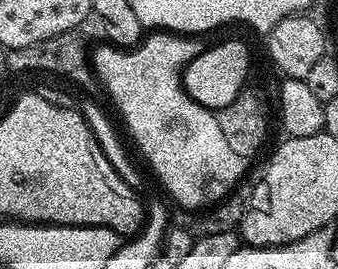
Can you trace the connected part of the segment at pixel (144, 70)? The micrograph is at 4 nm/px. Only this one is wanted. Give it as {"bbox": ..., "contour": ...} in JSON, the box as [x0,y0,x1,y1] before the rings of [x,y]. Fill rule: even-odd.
{"bbox":[92,32,248,208],"contour":[[[154,32],[151,36],[143,37],[142,41],[138,43],[137,46],[133,48],[115,48],[110,44],[102,44],[102,47],[98,51],[93,51],[92,54],[92,69],[96,75],[97,81],[99,83],[103,82],[106,85],[106,90],[110,93],[110,98],[112,101],[118,105],[118,110],[122,113],[122,118],[126,121],[126,126],[130,129],[130,134],[134,137],[134,142],[136,145],[142,149],[142,154],[145,161],[154,170],[154,178],[157,181],[162,181],[166,185],[166,190],[179,202],[182,206],[202,206],[198,208],[206,208],[211,204],[217,204],[238,185],[239,182],[243,181],[244,175],[242,174],[248,166],[247,159],[241,158],[236,152],[232,152],[232,147],[228,144],[228,139],[224,136],[224,131],[220,129],[220,124],[218,123],[218,116],[215,111],[210,110],[207,106],[201,106],[196,100],[192,100],[192,96],[188,96],[188,92],[182,86],[182,72],[186,69],[186,66],[193,58],[200,56],[200,52],[205,50],[208,42],[205,37],[202,36],[183,36],[178,32]]]}

